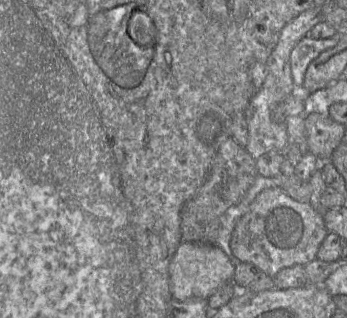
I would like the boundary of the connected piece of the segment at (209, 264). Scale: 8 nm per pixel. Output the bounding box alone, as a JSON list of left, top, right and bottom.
[169,242,235,300]

